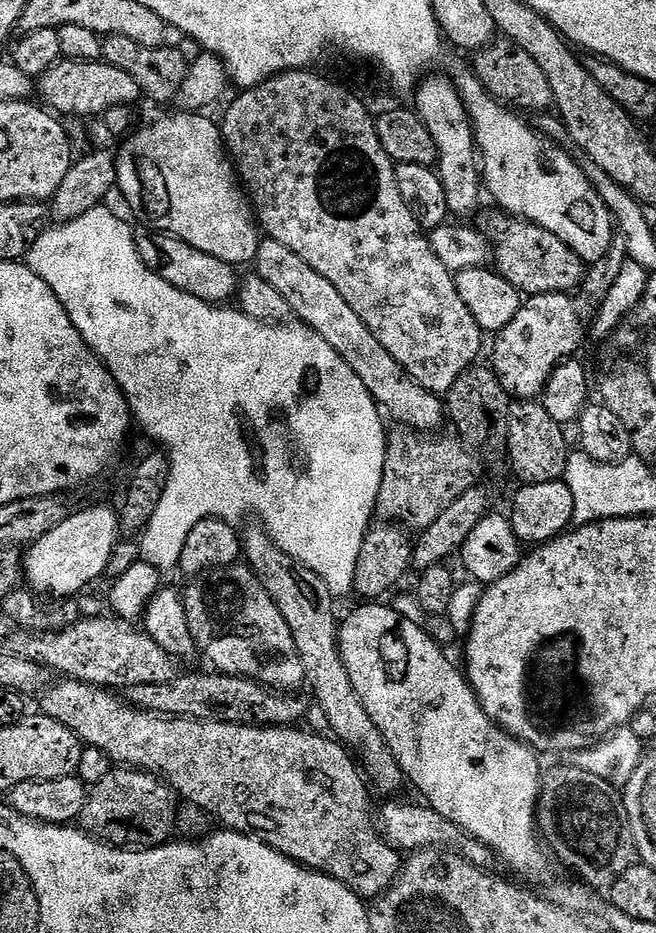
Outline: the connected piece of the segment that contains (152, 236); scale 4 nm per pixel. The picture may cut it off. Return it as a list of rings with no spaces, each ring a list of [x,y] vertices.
[[[147,230],[140,232],[136,238],[136,245],[142,254],[142,258],[148,265],[159,273],[164,280],[170,282],[176,288],[184,292],[194,294],[211,304],[223,305],[237,295],[238,275],[237,269],[227,264],[222,258],[216,258],[214,254],[206,254],[194,246],[187,244],[177,236],[170,236],[166,232]]]

